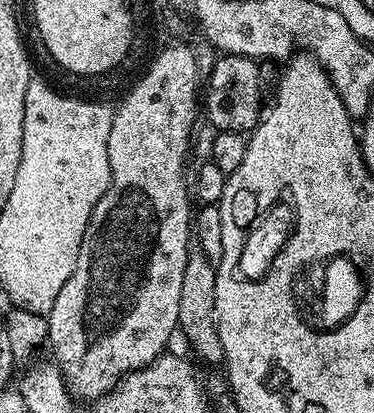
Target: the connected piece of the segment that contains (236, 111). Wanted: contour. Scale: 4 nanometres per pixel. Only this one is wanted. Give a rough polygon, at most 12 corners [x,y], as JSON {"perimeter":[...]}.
{"perimeter":[[222,54],[204,80],[212,129],[249,134],[264,112],[257,59]]}

